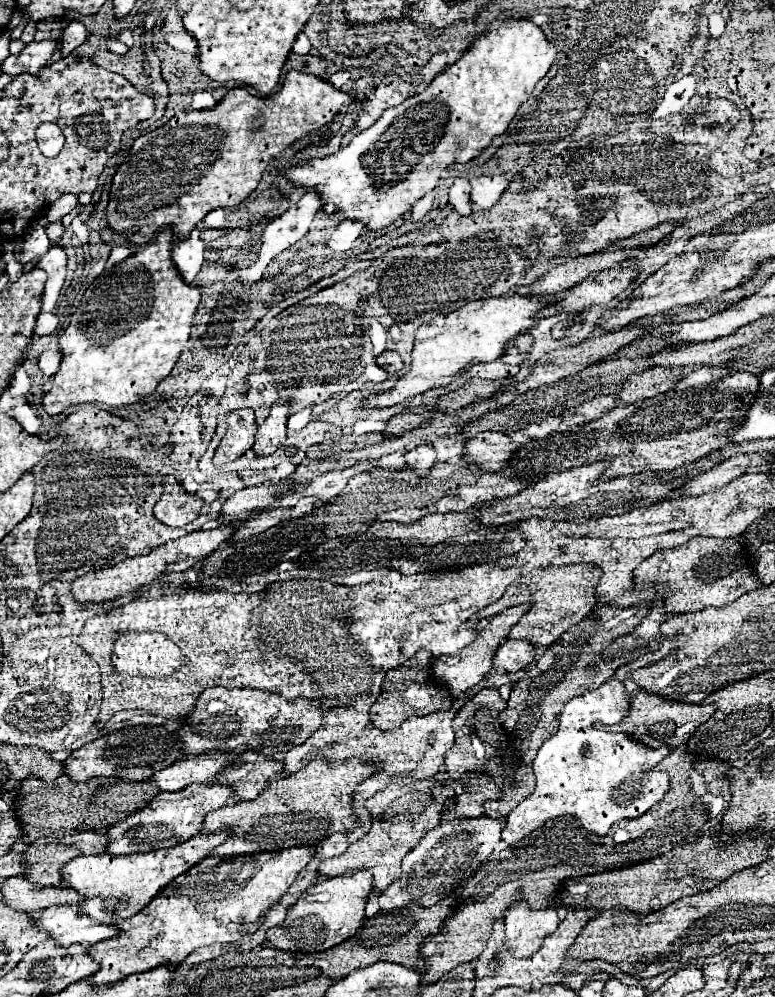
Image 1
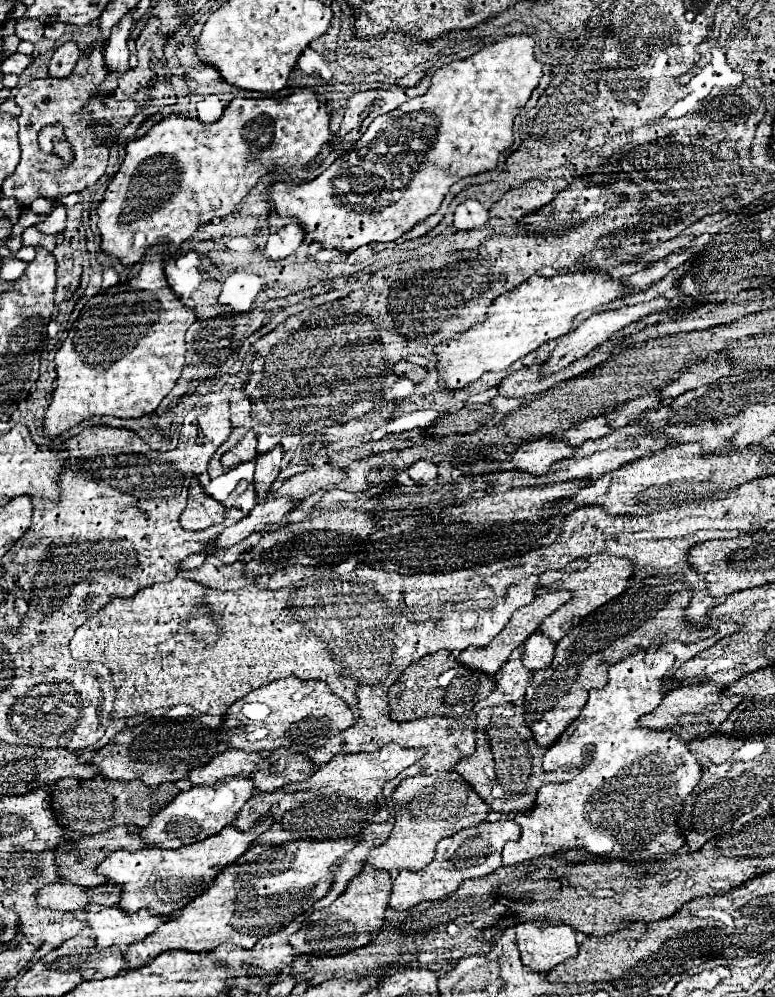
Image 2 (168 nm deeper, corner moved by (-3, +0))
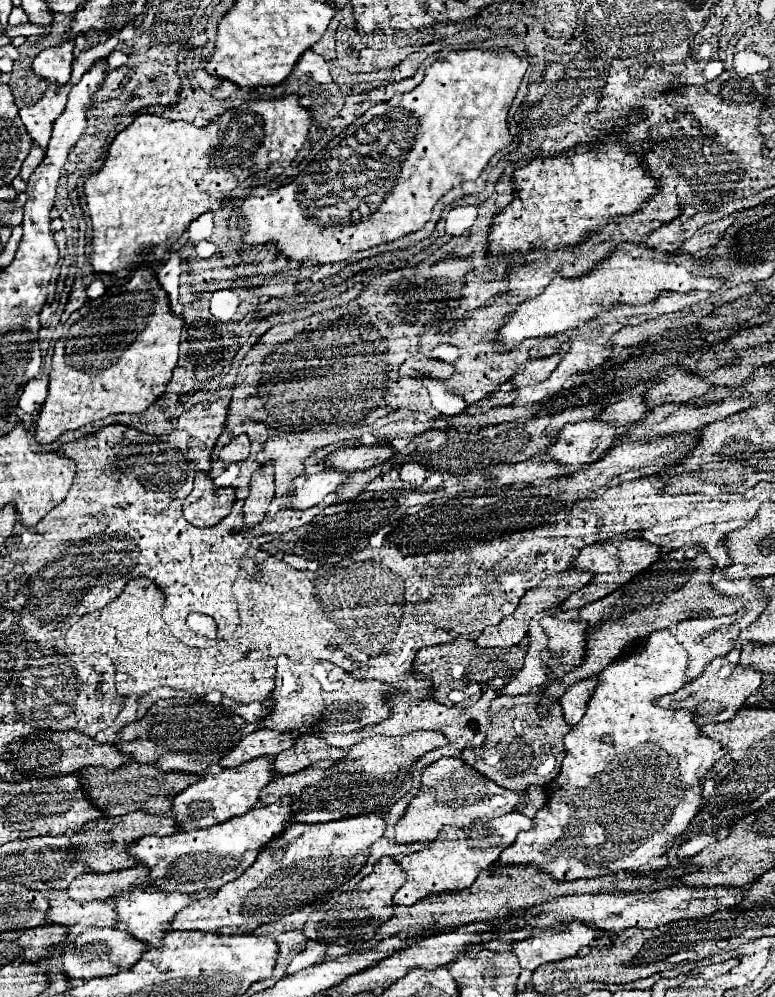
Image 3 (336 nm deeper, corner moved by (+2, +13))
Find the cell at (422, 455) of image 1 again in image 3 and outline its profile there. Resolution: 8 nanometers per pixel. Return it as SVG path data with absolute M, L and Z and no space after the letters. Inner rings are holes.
M406 462L400 468L400 478L418 488L424 482L424 478L426 478L426 466L420 464L420 462Z

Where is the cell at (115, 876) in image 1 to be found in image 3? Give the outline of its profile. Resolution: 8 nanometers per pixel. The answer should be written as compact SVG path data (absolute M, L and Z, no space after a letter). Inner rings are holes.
M282 798L266 808L256 806L254 810L234 816L222 824L190 830L190 832L176 832L170 836L142 836L140 840L128 844L126 852L138 860L138 864L148 868L148 880L152 890L162 892L180 892L180 894L196 894L202 890L216 890L228 880L234 880L256 860L260 848L278 836L288 826L288 816L292 814L290 800Z

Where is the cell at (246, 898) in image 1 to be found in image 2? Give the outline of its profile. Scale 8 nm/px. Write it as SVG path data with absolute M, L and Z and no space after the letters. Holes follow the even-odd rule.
M349 837L349 839L327 839L327 841L293 841L283 845L253 845L243 857L239 857L237 863L229 865L203 895L199 895L185 909L181 909L179 915L159 925L159 929L153 935L149 935L145 941L129 945L125 955L129 967L137 969L139 965L145 965L147 961L151 961L153 957L157 957L167 949L213 951L217 945L223 943L251 949L261 937L279 931L283 925L289 925L291 921L295 921L295 917L309 911L315 901L323 899L329 893L329 887L333 885L331 867L341 863L341 859L357 843L359 843L357 837Z

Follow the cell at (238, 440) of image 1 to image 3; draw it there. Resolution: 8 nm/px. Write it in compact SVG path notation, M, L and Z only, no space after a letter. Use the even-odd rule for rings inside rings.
M246 434L234 438L230 444L226 444L222 450L220 450L220 460L230 464L230 462L242 462L246 460L250 454L250 442L246 438Z

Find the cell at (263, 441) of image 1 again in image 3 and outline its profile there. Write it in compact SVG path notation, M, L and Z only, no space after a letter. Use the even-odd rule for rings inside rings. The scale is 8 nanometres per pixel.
M262 464L250 478L250 496L244 502L244 522L246 526L254 526L268 512L270 500L274 498L274 476L272 464Z

